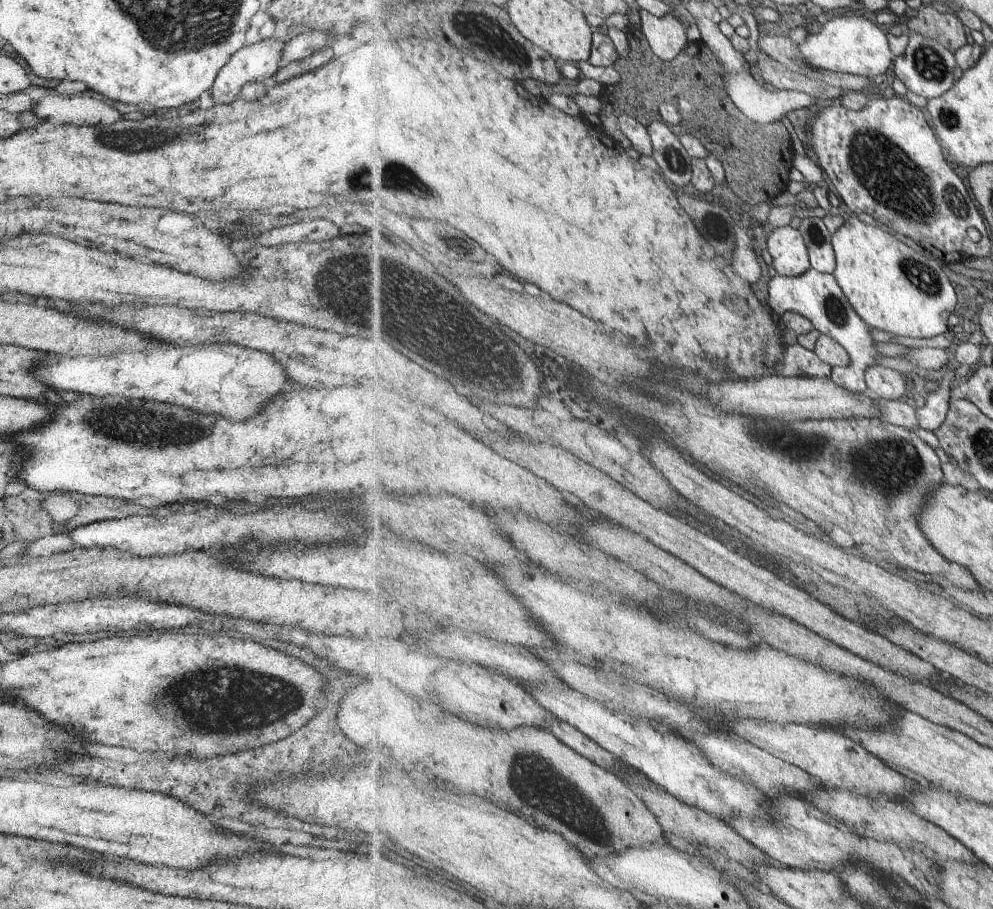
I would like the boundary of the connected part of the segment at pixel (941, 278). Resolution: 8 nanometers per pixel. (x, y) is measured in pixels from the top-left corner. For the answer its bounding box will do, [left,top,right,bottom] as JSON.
[832,214,963,339]

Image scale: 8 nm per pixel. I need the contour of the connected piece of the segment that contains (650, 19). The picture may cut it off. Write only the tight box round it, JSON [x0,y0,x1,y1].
[640,9,687,61]

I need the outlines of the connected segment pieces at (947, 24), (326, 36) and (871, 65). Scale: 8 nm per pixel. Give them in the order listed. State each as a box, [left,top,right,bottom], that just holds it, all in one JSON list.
[[908,5,967,53],[279,30,333,68],[799,12,896,76]]

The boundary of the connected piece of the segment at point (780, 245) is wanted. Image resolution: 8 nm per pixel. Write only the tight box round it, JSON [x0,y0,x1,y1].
[765,225,812,277]

